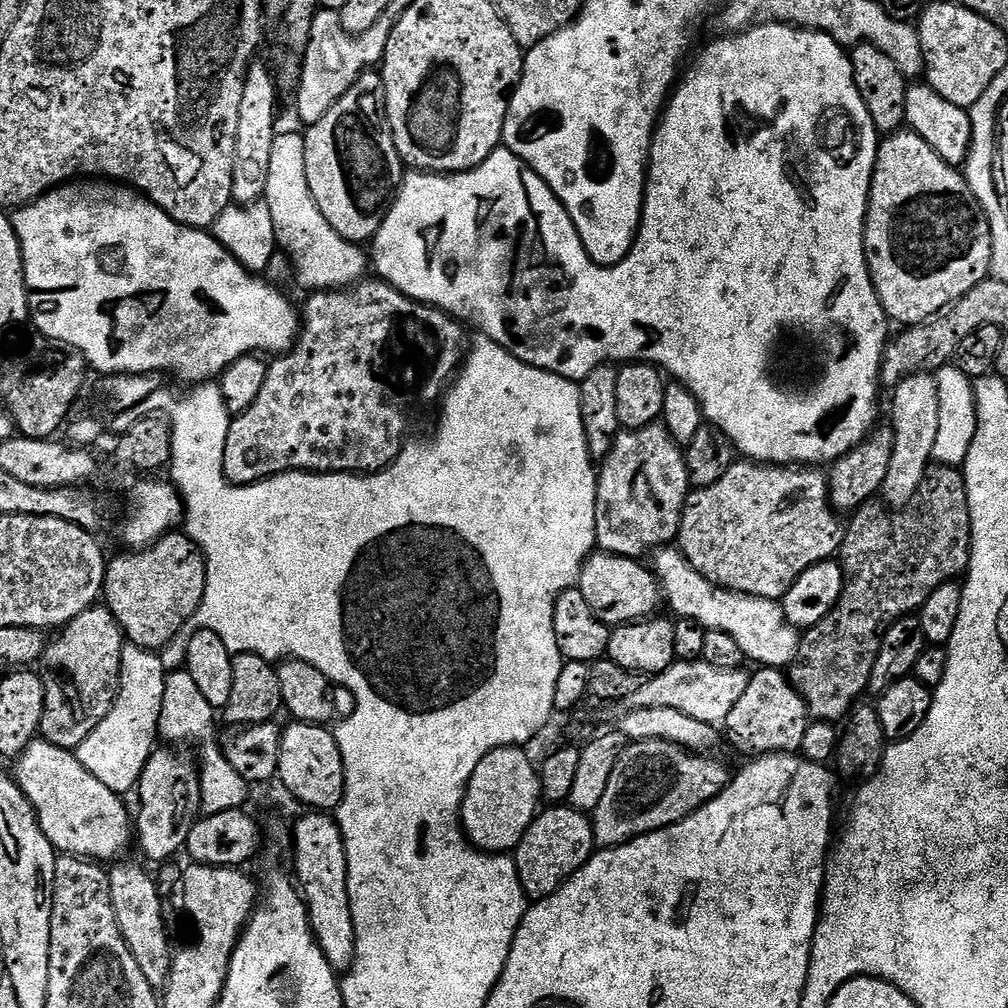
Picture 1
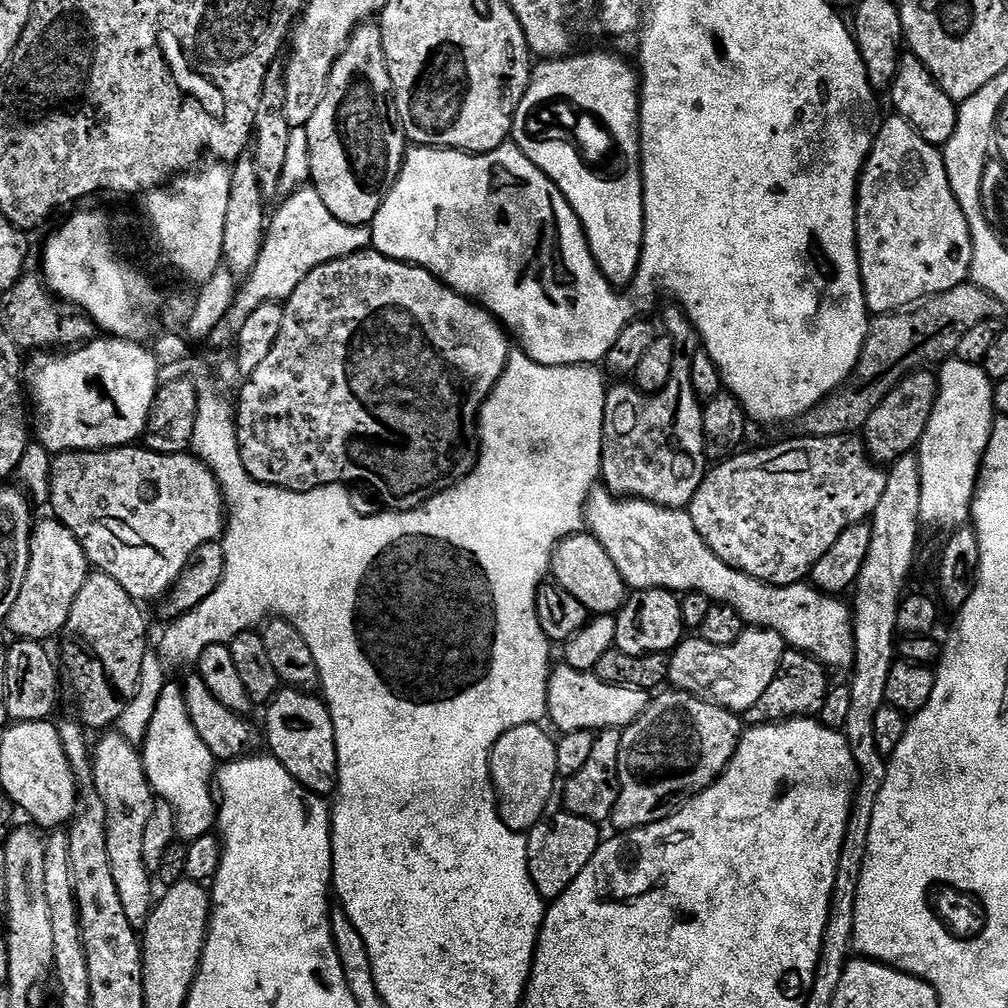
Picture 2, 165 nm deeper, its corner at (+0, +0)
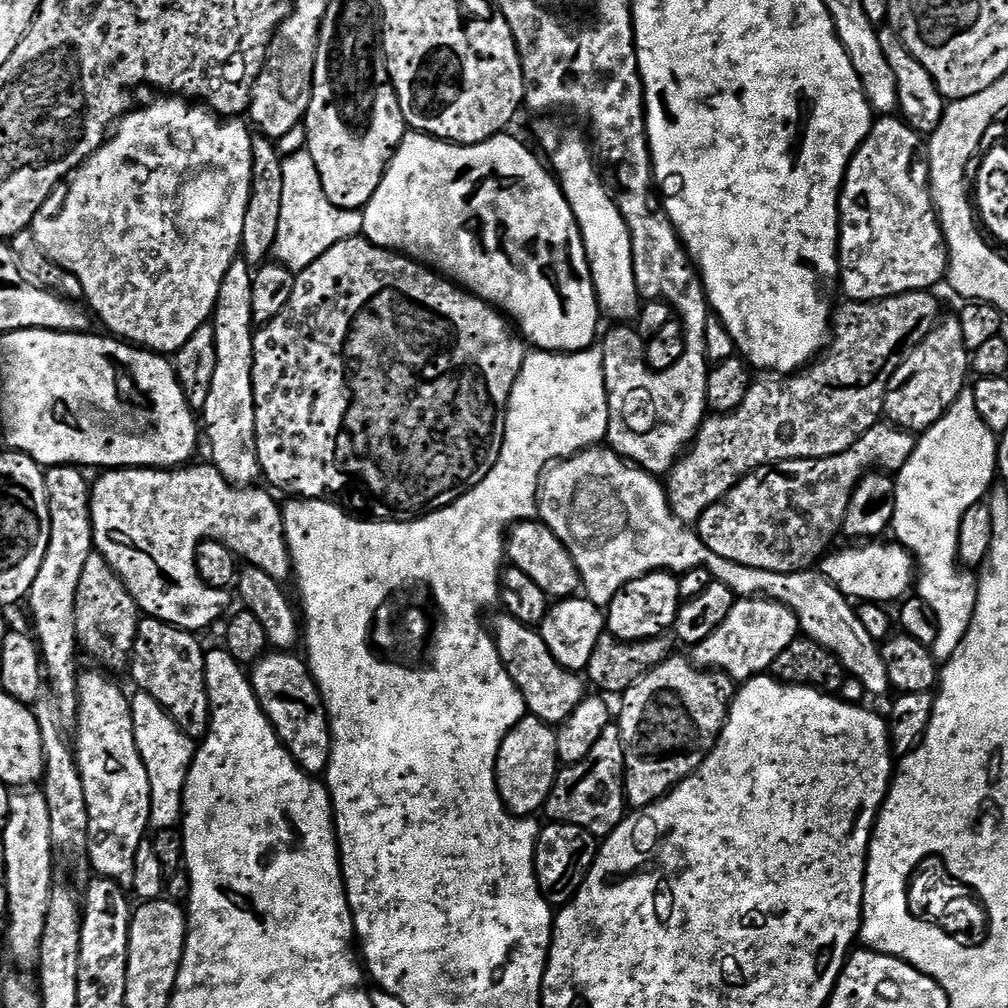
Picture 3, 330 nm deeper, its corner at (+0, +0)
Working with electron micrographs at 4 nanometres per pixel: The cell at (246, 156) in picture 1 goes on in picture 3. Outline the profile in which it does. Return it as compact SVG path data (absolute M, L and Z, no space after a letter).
M243 258L235 260L230 270L226 270L222 290L218 290L216 311L210 321L218 346L218 366L214 370L210 395L202 410L202 432L208 435L212 467L217 468L233 486L255 485L262 476L256 445L256 403L252 381L254 309L250 294L253 271L254 268Z

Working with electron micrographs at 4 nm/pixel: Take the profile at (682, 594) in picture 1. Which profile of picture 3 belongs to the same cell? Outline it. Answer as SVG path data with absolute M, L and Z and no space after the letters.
M593 446L576 456L569 456L549 467L540 481L538 497L539 519L566 546L570 558L574 558L580 572L583 595L600 609L607 609L620 588L642 578L651 572L683 574L704 568L713 580L730 586L737 598L763 598L786 606L798 618L800 632L807 639L826 646L826 650L840 659L840 664L849 677L856 677L869 697L884 696L890 692L890 674L886 674L886 662L882 662L880 644L858 622L858 614L853 601L842 595L818 570L803 572L775 572L774 570L754 570L754 566L738 566L726 558L718 558L706 542L702 542L699 531L684 524L672 513L668 505L665 485L651 472L633 466L623 460L617 452L607 446Z

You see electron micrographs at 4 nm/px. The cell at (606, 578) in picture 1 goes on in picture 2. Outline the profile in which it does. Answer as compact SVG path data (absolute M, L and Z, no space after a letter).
M577 534L567 536L556 547L556 553L552 556L550 576L557 584L561 584L582 606L586 606L589 614L599 616L611 616L624 607L626 599L626 585L618 566L606 554L604 547L596 541L591 534Z

